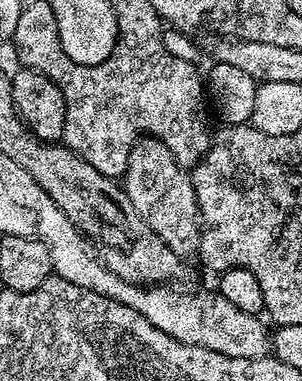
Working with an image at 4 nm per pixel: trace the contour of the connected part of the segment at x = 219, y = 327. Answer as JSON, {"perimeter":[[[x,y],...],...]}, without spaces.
{"perimeter":[[[171,283],[150,284],[147,290],[155,291],[155,297],[149,295],[145,301],[145,295],[139,299],[129,299],[135,303],[135,310],[161,331],[181,343],[189,343],[197,347],[205,347],[209,351],[217,351],[221,355],[229,355],[237,359],[253,359],[266,357],[272,352],[273,337],[263,326],[262,316],[240,311],[233,307],[229,299],[222,297],[218,291],[211,293],[190,293],[189,290],[174,289],[176,286]]]}

